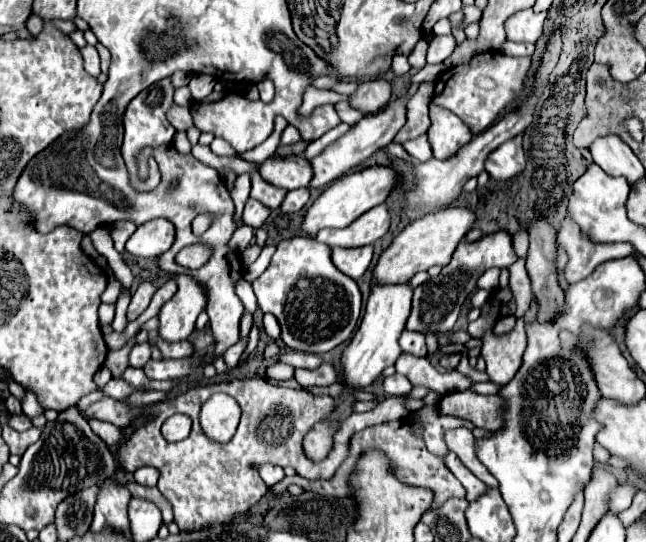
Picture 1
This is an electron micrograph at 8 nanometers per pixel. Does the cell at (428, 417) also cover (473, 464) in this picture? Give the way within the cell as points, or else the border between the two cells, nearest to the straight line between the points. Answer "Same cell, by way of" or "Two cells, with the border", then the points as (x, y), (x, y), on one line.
Two cells, with the border (450, 451), (447, 448), (447, 445), (445, 444), (444, 435), (450, 429), (455, 429), (458, 427), (472, 429)

